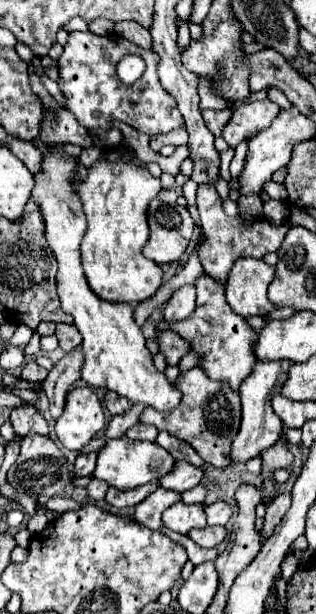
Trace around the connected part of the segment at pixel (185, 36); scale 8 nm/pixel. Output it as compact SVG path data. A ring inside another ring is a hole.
M178 17L178 26L180 27L178 32L177 46L180 50L187 47L191 40L188 24L189 23L187 21L184 21Z

